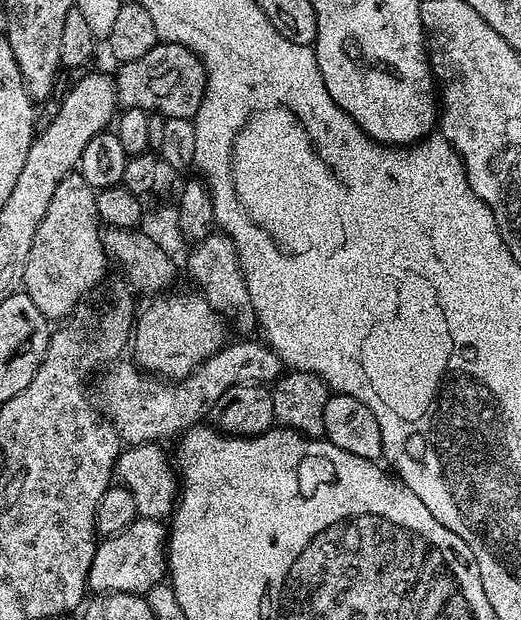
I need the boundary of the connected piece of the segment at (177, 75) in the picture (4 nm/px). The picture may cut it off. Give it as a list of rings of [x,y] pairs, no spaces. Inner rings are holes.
[[[159,41],[152,52],[140,56],[140,60],[121,63],[117,69],[114,87],[118,89],[119,103],[127,110],[140,108],[158,111],[166,119],[193,119],[204,100],[206,69],[192,51],[175,42]]]

